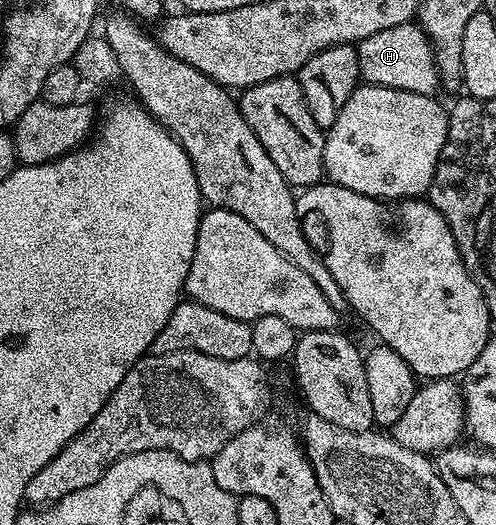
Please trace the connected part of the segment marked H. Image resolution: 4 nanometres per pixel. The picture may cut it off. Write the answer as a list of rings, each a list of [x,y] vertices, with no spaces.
[[[414,21],[405,24],[397,24],[397,28],[385,28],[385,32],[376,32],[365,40],[357,43],[359,52],[359,77],[368,86],[384,86],[385,88],[397,88],[401,92],[413,92],[414,94],[436,93],[440,89],[439,69],[435,63],[435,50],[431,47],[431,41],[426,32]]]

